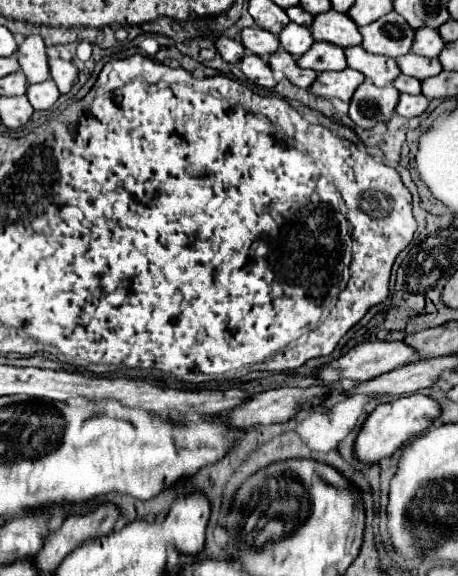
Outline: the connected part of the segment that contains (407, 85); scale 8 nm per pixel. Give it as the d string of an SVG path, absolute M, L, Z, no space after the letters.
M399 75L393 85L401 91L401 93L411 93L411 95L417 95L421 93L421 81L419 79L413 79L413 77L405 77L405 75Z

